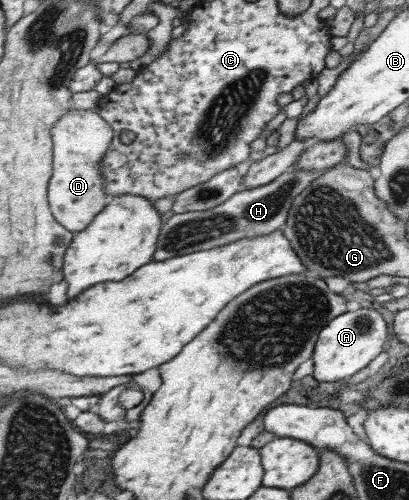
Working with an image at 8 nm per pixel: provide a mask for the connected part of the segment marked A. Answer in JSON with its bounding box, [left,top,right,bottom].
[311,308,386,382]

